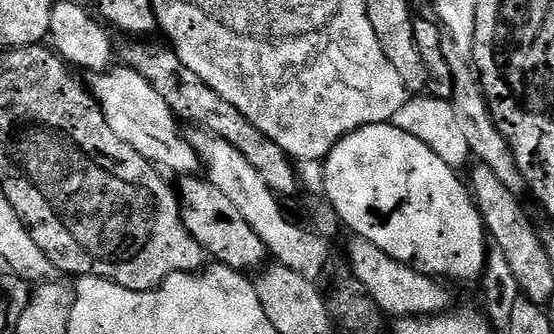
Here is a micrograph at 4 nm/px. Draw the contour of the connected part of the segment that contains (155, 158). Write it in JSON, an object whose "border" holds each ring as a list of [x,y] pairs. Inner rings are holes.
{"border":[[[109,68],[97,73],[93,77],[96,79],[92,86],[90,85],[90,93],[102,108],[106,124],[110,124],[112,131],[120,139],[126,140],[126,144],[130,144],[134,152],[138,152],[161,171],[173,170],[176,176],[199,175],[202,170],[200,157],[186,141],[182,130],[180,134],[178,119],[166,100],[162,100],[162,96],[158,96],[158,92],[154,92],[154,88],[150,88],[150,84],[142,80],[142,76],[138,76],[138,72],[127,68],[116,69]]]}

